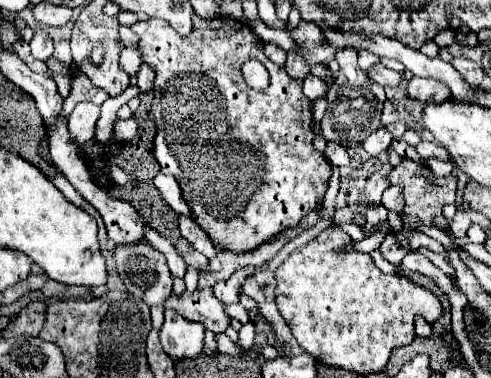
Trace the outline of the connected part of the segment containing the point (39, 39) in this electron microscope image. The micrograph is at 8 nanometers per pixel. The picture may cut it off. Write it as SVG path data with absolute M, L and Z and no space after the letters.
M38 30L34 34L34 38L30 42L30 48L32 48L32 56L42 60L42 62L46 62L52 56L52 52L54 52L54 44L52 44L50 36L46 32L42 32L42 30Z

